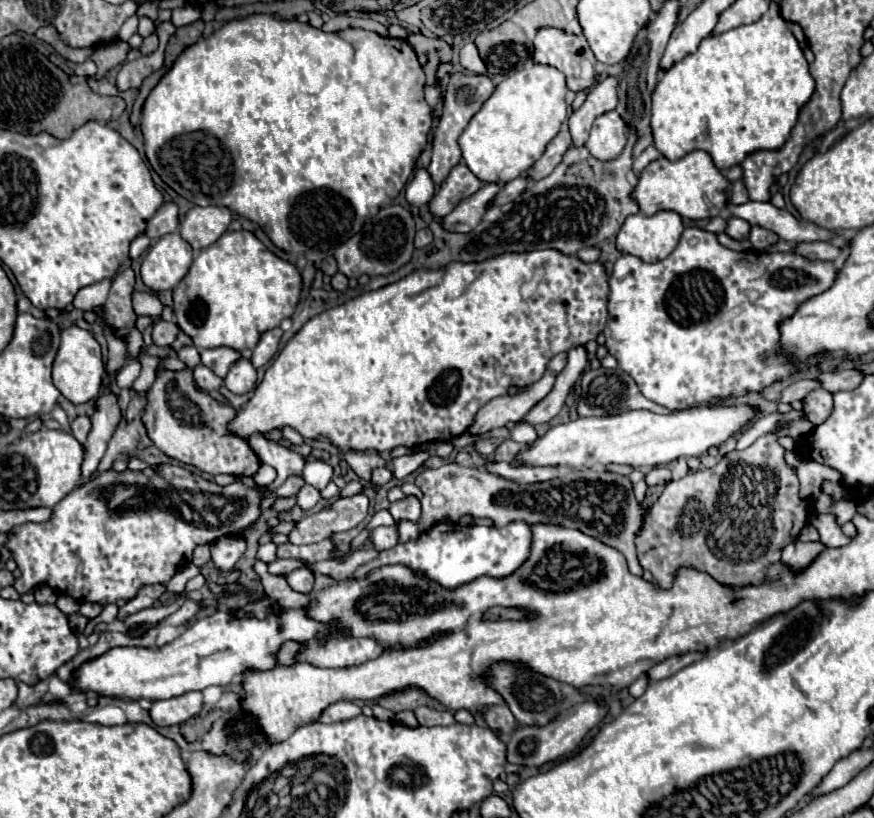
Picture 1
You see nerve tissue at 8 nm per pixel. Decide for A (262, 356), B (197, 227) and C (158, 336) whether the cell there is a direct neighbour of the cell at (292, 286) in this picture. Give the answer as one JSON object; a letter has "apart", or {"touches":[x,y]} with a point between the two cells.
{"A":{"touches":[263,333]},"B":{"touches":[212,243]},"C":{"touches":[177,325]}}

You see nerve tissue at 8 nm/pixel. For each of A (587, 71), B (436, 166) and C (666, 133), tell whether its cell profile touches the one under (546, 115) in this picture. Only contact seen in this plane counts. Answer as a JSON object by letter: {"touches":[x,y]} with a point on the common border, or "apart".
{"A":{"touches":[553,67]},"B":{"touches":[471,119]},"C":"apart"}

